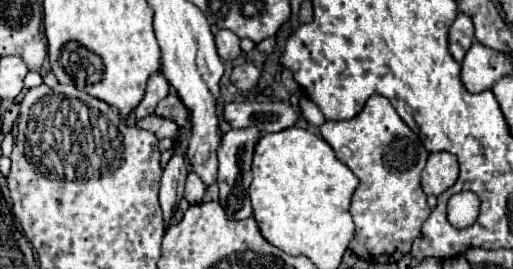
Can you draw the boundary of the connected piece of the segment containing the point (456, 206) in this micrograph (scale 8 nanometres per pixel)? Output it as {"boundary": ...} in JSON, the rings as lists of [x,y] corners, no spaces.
{"boundary":[[[457,193],[449,199],[449,221],[457,229],[473,225],[477,213],[479,213],[479,199],[475,197],[475,193]]]}

